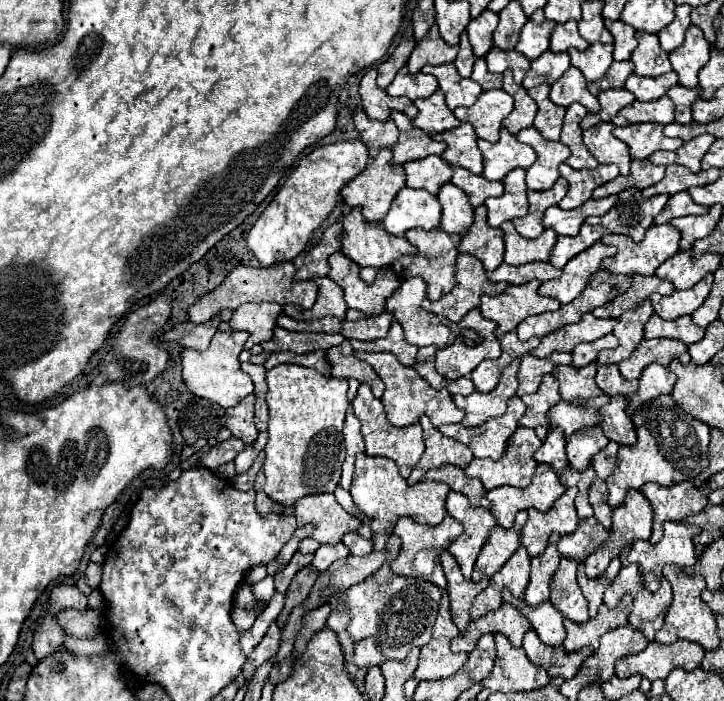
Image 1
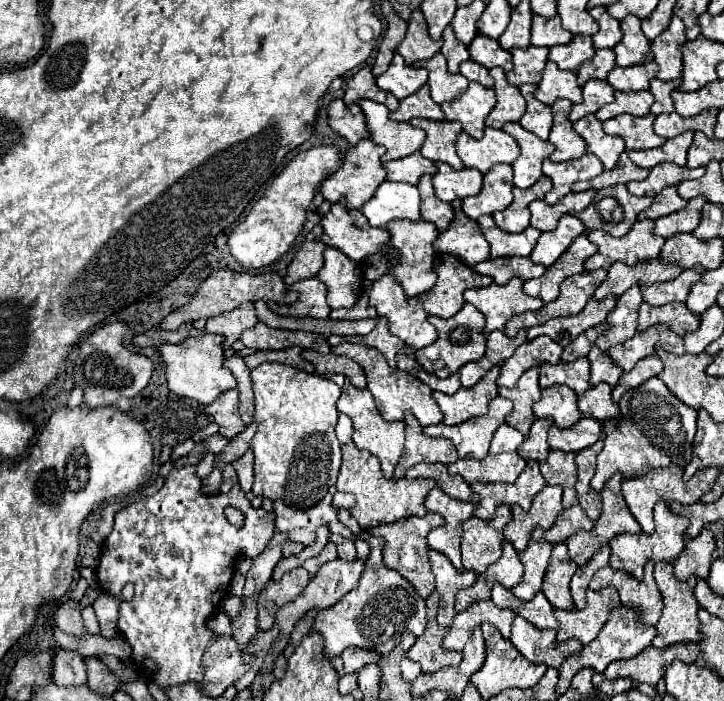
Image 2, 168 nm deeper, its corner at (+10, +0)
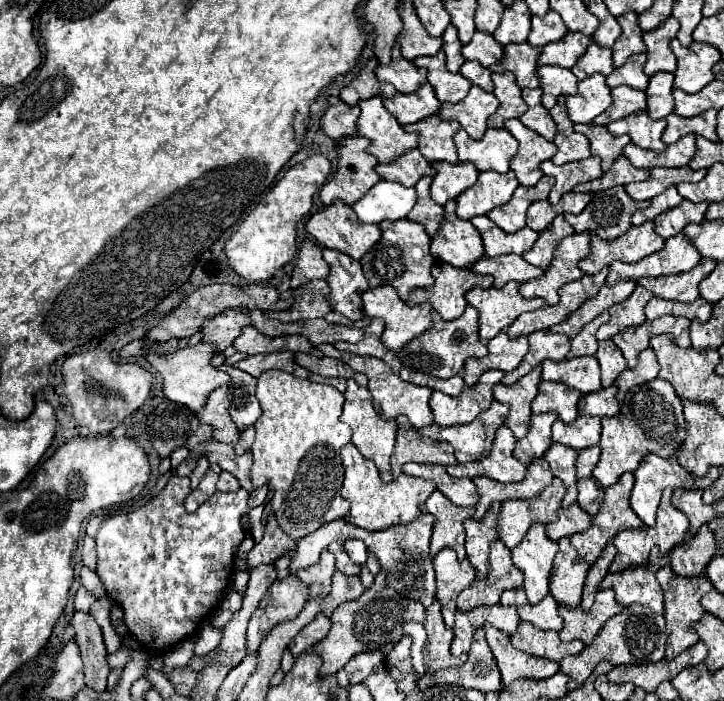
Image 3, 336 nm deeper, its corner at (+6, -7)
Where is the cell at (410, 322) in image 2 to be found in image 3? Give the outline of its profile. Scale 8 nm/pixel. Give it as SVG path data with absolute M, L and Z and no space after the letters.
M380 285L380 287L374 287L374 289L368 289L362 293L362 303L364 303L364 313L368 317L380 317L384 319L386 323L386 329L382 333L382 343L386 343L388 349L392 351L400 351L406 343L410 343L412 339L420 337L422 333L430 331L432 329L432 317L430 317L430 303L422 303L422 305L406 305L398 293L394 291L394 287L390 285Z

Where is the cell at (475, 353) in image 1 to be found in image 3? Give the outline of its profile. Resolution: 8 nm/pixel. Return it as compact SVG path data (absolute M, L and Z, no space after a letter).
M468 305L464 315L454 321L442 321L442 317L436 311L432 311L432 323L434 323L434 327L430 333L420 335L418 339L410 341L404 347L404 351L398 351L398 357L404 367L410 367L414 371L420 371L420 373L426 373L432 377L448 379L462 371L466 359L470 359L470 357L480 359L480 357L488 355L486 345L478 337L478 311L474 307Z

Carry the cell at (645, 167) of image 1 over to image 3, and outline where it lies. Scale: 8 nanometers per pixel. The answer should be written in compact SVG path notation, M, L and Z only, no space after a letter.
M624 155L616 159L616 163L612 165L612 169L608 173L604 173L600 179L594 179L590 183L580 183L574 191L576 193L598 193L598 191L606 191L610 187L616 185L628 185L632 181L646 181L650 177L650 171L646 169L636 169Z

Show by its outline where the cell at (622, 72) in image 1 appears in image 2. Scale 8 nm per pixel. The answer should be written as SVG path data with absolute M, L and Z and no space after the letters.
M610 48L596 50L596 54L590 60L586 60L586 64L582 64L582 68L578 68L578 72L576 72L578 86L584 86L584 82L590 78L606 80L606 76L610 74L610 70L614 66L616 66L616 56Z

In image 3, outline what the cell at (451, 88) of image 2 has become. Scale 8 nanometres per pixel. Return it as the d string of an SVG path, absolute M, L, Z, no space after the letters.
M442 51L434 57L418 57L414 63L428 69L428 83L434 87L440 103L458 103L468 95L472 83L462 75L446 71L446 57Z

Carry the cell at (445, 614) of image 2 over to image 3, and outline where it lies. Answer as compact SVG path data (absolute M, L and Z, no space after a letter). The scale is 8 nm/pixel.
M442 549L434 557L434 569L436 569L436 583L438 583L438 601L442 605L444 623L448 629L454 627L454 613L456 613L456 597L458 593L472 585L476 579L476 571L470 567L468 559L458 563L454 551Z

